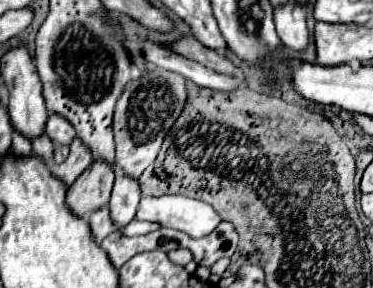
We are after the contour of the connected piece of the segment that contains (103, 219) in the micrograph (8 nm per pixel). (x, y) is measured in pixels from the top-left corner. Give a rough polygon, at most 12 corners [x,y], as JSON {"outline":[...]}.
{"outline":[[108,206],[92,212],[92,234],[102,242],[116,230]]}

